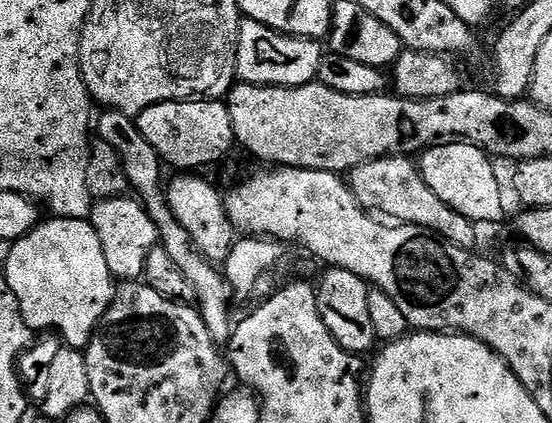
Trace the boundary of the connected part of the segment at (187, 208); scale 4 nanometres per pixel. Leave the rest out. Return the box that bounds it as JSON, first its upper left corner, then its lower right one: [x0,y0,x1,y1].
[165,172,237,264]

